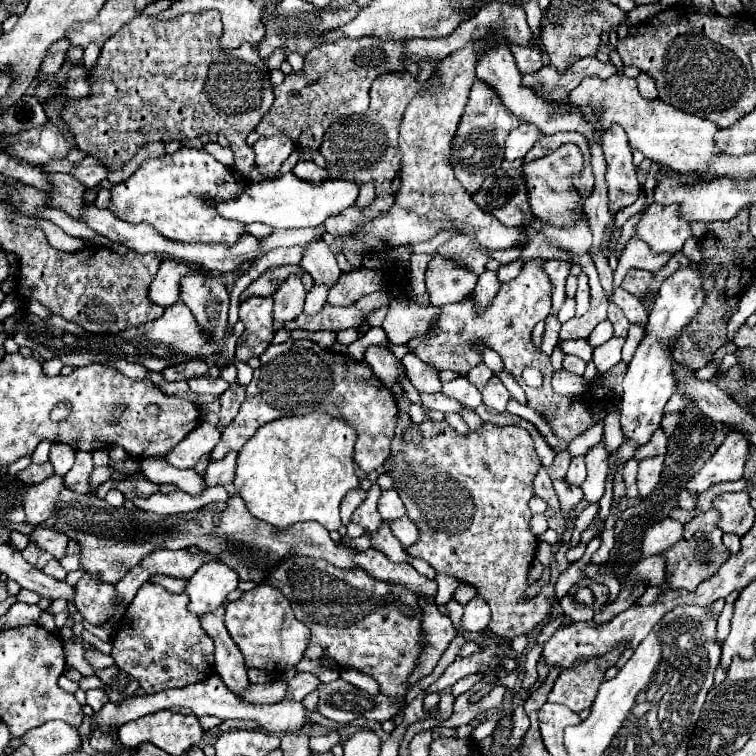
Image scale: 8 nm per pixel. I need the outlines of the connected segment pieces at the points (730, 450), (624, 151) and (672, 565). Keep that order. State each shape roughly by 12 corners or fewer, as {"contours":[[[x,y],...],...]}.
{"contours":[[[731,432],[687,482],[695,496],[743,476],[749,442]],[[623,128],[603,134],[609,212],[639,196],[639,182]],[[715,508],[663,554],[669,588],[693,592],[727,560]]]}

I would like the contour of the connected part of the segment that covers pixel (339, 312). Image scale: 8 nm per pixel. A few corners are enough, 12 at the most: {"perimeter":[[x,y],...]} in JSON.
{"perimeter":[[325,304],[315,316],[297,318],[299,328],[339,332],[363,322],[353,306]]}

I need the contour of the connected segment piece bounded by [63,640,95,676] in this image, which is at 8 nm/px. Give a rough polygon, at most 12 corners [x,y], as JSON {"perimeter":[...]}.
{"perimeter":[[65,642],[67,666],[77,668],[83,676],[95,670],[83,660],[79,642]]}

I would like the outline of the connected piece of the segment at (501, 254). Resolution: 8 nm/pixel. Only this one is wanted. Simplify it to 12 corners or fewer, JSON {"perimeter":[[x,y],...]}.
{"perimeter":[[521,248],[495,251],[493,257],[500,265],[519,259]]}

